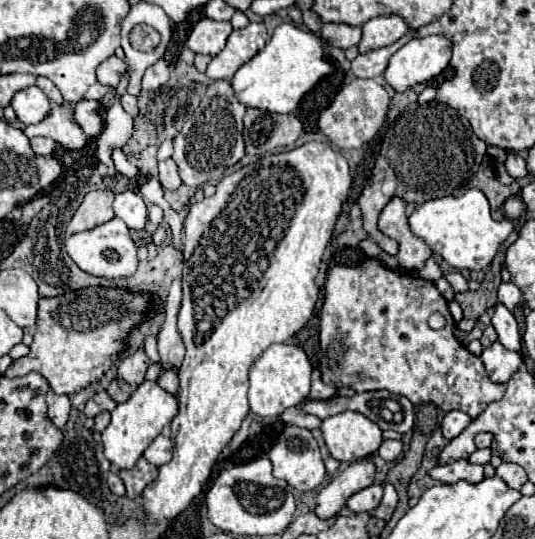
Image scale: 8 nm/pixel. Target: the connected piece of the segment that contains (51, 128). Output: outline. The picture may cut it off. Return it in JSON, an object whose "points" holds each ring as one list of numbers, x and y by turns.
{"points":[[58,105,52,107,50,115,42,123,24,127,24,135,52,137,56,143,60,143,66,149,82,149,86,143,86,135,75,120,72,107,62,109]]}

